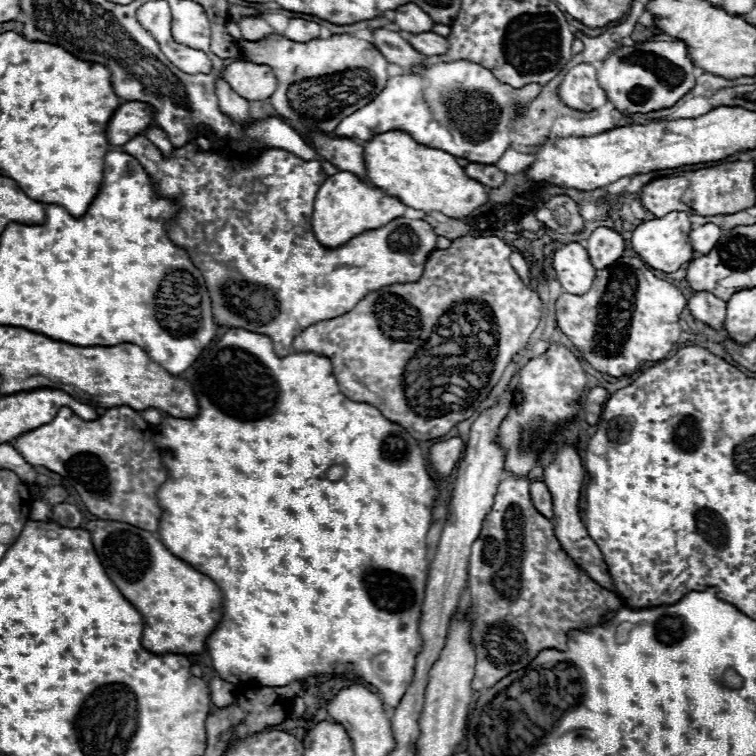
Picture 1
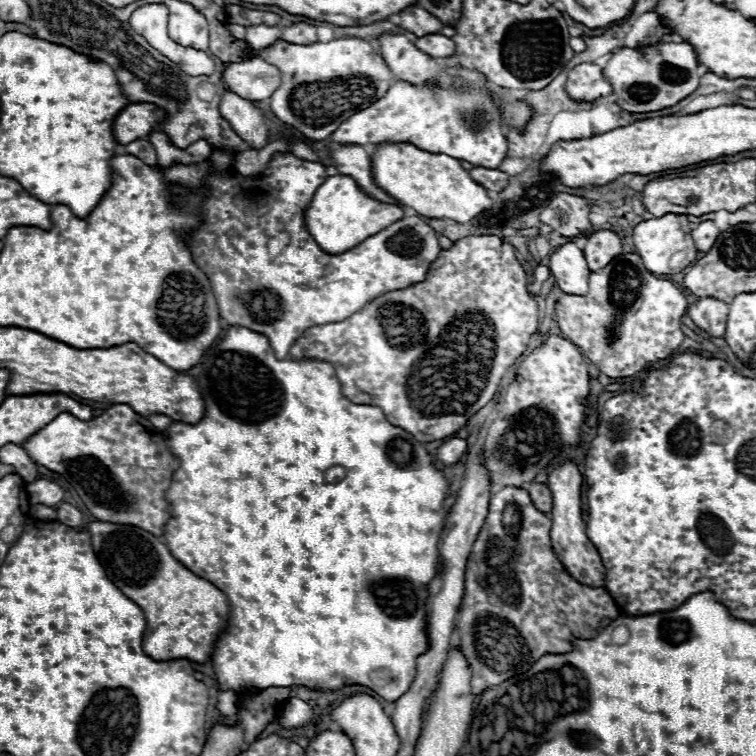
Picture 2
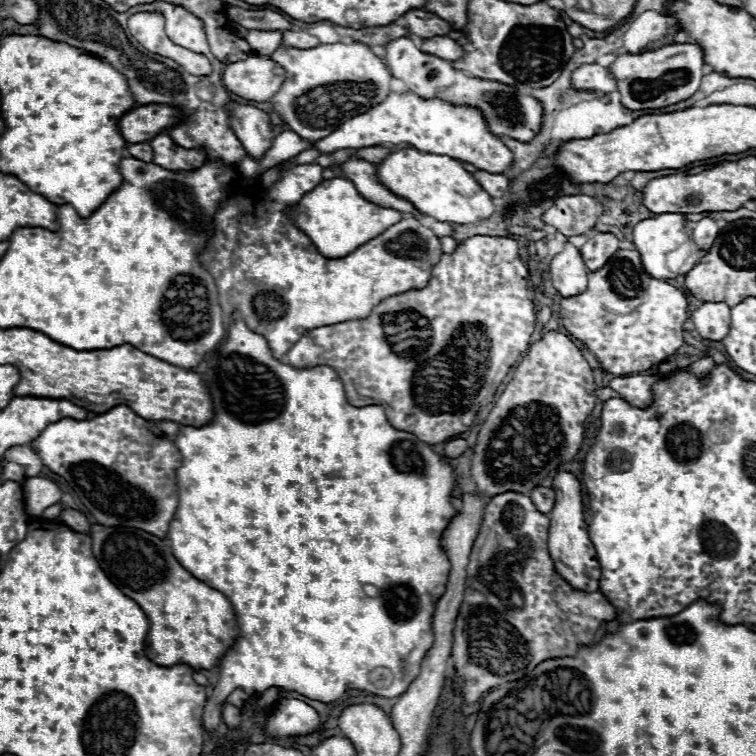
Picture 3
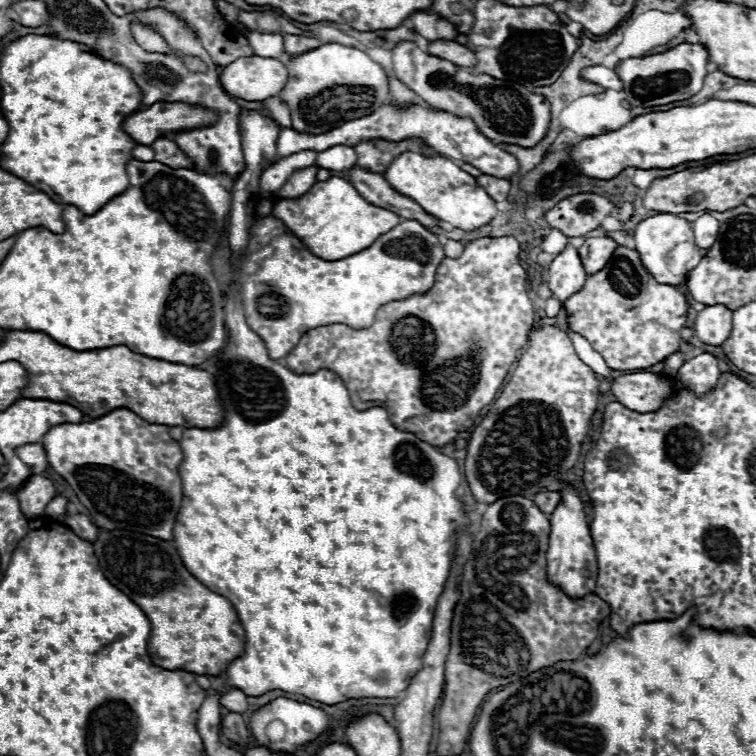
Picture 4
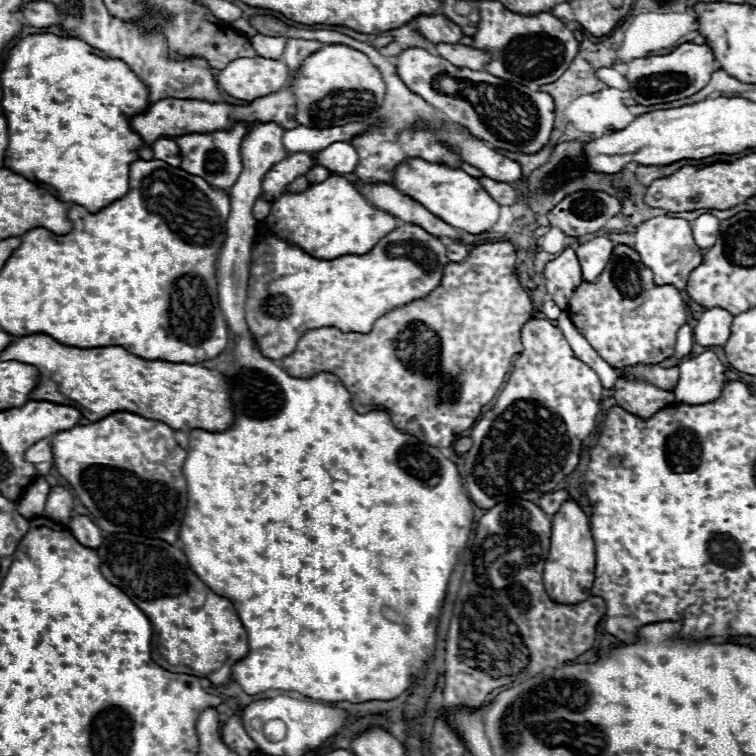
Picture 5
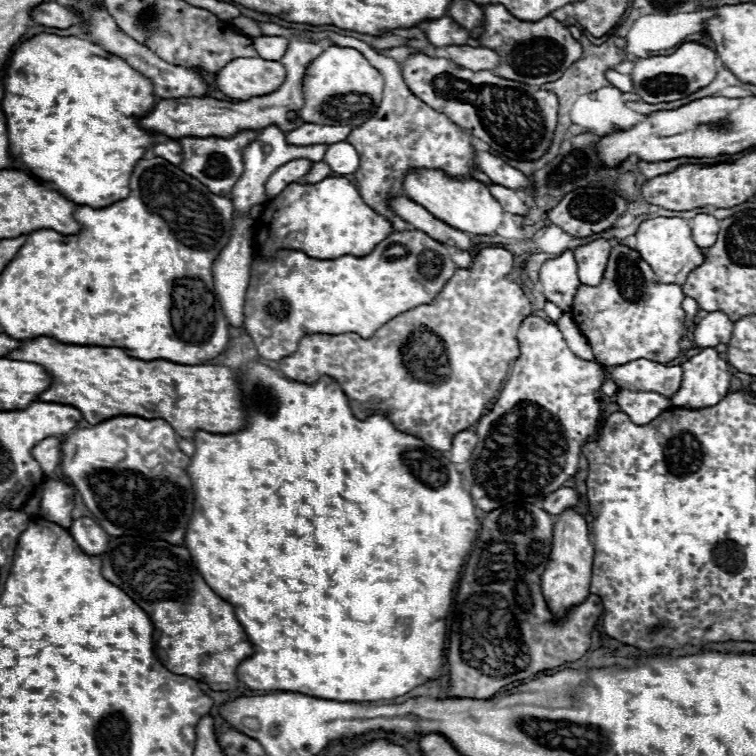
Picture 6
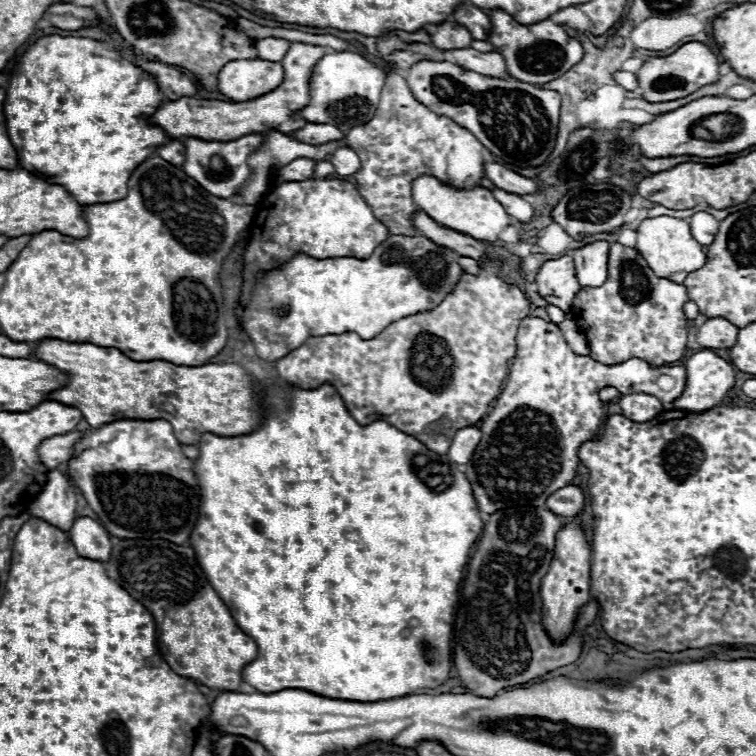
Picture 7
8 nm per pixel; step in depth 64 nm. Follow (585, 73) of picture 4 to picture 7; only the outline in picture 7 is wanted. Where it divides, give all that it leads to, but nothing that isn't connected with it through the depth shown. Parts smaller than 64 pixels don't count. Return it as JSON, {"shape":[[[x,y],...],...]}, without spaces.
{"shape":[[[614,72],[612,76],[614,76],[616,84],[620,84],[624,90],[630,90],[630,92],[632,92],[632,90],[638,88],[636,74],[632,74],[632,72]]]}

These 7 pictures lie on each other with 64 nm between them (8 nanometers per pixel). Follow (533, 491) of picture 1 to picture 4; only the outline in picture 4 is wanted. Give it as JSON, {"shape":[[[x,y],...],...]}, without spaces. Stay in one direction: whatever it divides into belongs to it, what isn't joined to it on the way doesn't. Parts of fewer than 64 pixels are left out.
{"shape":[[[542,490],[542,492],[538,492],[532,500],[534,500],[534,504],[536,504],[544,514],[552,514],[554,508],[558,506],[558,502],[560,502],[560,492]]]}

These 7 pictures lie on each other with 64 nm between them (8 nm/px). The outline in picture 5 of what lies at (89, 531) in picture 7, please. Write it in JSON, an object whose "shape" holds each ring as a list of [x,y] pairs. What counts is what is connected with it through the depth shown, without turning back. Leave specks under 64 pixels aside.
{"shape":[[[88,516],[72,518],[68,522],[68,530],[74,532],[76,540],[88,548],[98,548],[98,544],[102,544],[102,530]]]}

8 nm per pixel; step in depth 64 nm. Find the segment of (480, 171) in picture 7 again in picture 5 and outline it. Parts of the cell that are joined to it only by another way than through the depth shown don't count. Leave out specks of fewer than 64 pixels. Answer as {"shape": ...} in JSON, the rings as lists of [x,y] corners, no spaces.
{"shape":[[[256,14],[256,16],[250,16],[248,22],[260,34],[268,34],[268,36],[286,36],[286,38],[302,36],[304,40],[322,40],[324,44],[346,44],[350,48],[358,48],[360,52],[366,52],[366,56],[370,56],[374,66],[378,66],[378,70],[382,72],[382,76],[386,80],[386,100],[382,102],[382,110],[380,110],[380,118],[384,120],[384,124],[380,128],[372,128],[370,132],[366,132],[362,136],[356,136],[352,140],[352,146],[358,152],[358,166],[356,166],[354,174],[360,180],[386,180],[388,184],[392,184],[392,170],[402,160],[406,160],[406,156],[422,156],[424,160],[442,160],[446,164],[454,164],[454,162],[460,160],[458,156],[448,156],[448,148],[436,144],[434,138],[432,138],[432,132],[410,130],[410,124],[414,120],[418,120],[418,118],[428,120],[428,122],[432,122],[432,126],[436,126],[438,122],[442,122],[442,118],[440,118],[442,114],[438,114],[436,108],[426,104],[420,96],[410,92],[406,88],[406,84],[400,80],[400,76],[396,74],[396,66],[390,64],[390,62],[384,62],[376,48],[372,48],[372,46],[368,46],[364,42],[358,42],[358,40],[354,40],[350,36],[344,36],[340,32],[332,32],[332,30],[300,30],[300,28],[294,28],[294,26],[288,26],[288,24],[280,22],[274,16],[260,16],[260,14]]]}

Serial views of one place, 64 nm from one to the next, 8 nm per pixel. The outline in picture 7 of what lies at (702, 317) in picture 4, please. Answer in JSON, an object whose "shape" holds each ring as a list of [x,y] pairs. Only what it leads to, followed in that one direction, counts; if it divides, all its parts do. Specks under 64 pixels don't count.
{"shape":[[[708,318],[696,332],[696,342],[702,348],[732,348],[736,344],[738,328],[724,318]]]}

